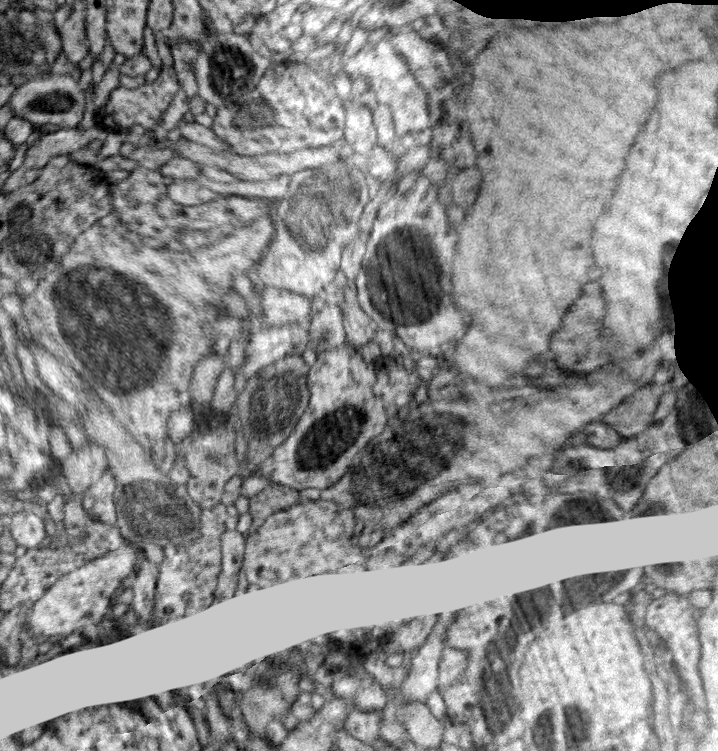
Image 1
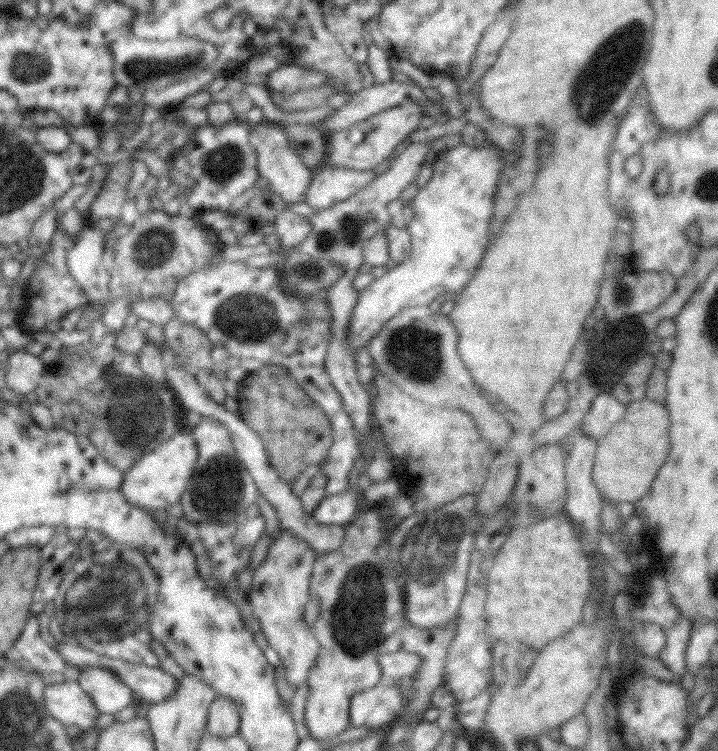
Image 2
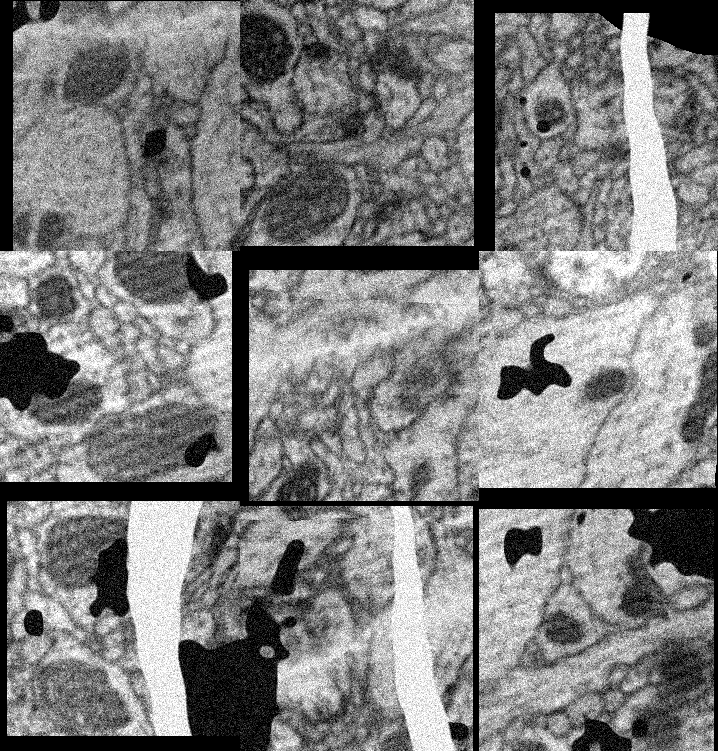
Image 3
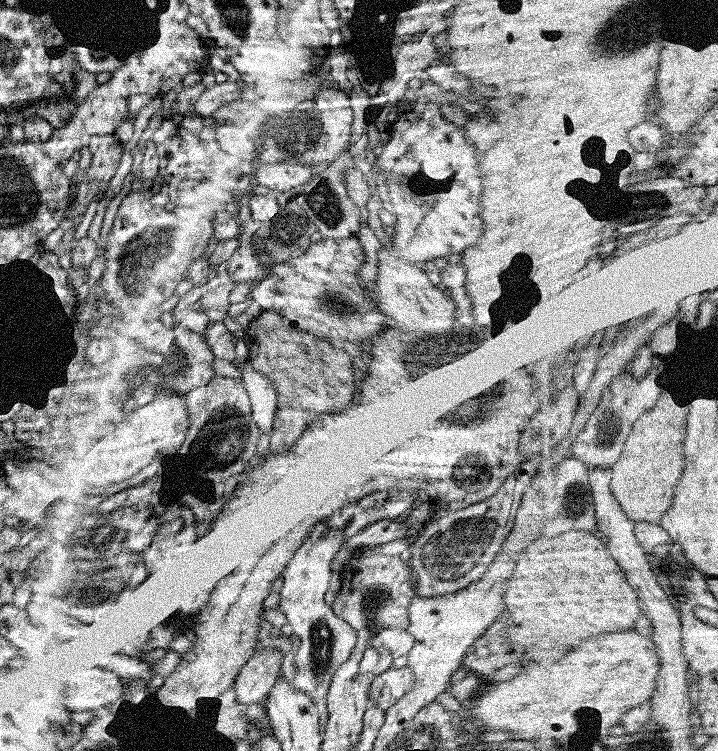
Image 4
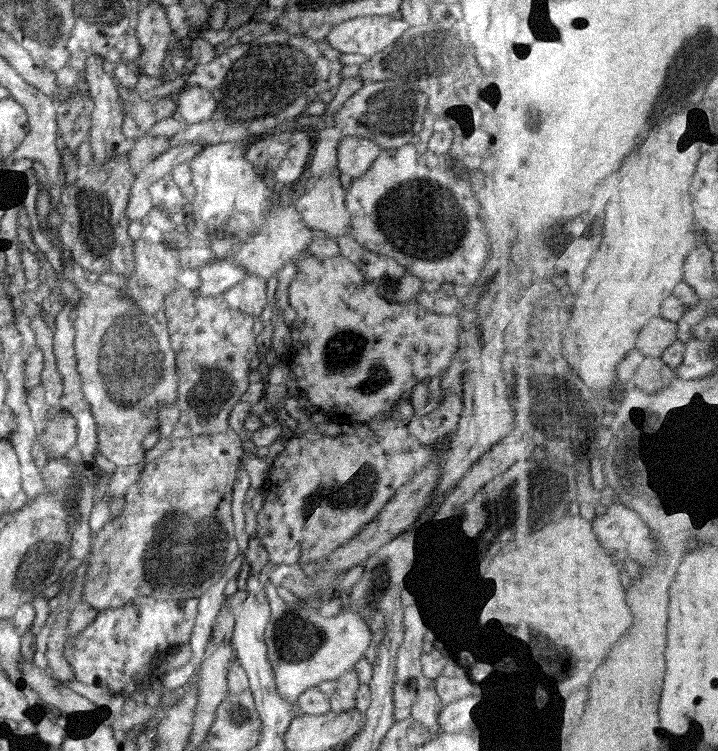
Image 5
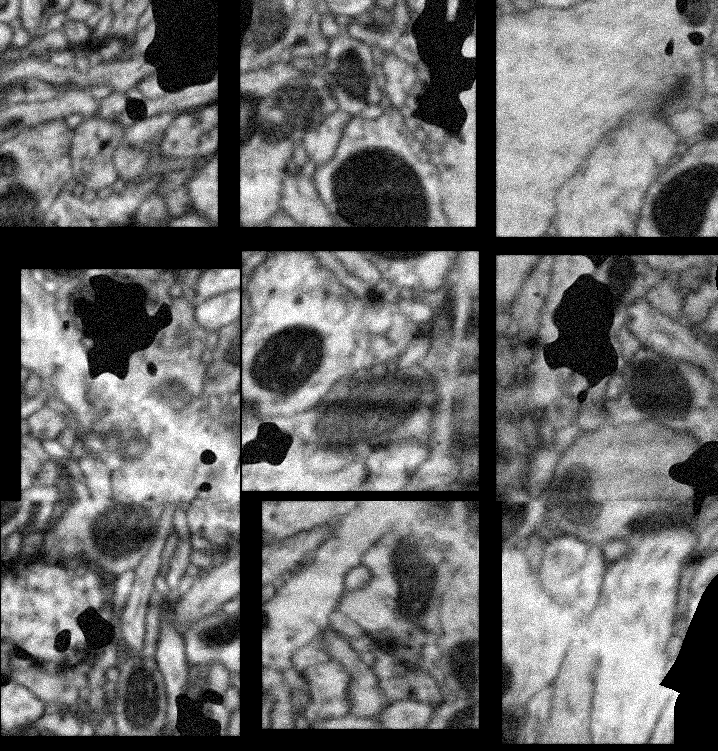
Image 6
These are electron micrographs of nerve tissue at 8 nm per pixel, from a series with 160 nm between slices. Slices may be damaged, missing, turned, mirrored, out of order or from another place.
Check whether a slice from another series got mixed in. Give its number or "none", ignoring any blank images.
none

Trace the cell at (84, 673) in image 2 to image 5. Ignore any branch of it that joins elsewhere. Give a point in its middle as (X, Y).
(89, 750)

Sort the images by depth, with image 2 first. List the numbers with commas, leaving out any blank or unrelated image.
2, 4, 3, 1, 6, 5

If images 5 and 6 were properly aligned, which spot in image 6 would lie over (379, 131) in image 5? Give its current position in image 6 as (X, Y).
(343, 93)

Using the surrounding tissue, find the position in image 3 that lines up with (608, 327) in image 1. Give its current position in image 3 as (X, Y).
(567, 626)

